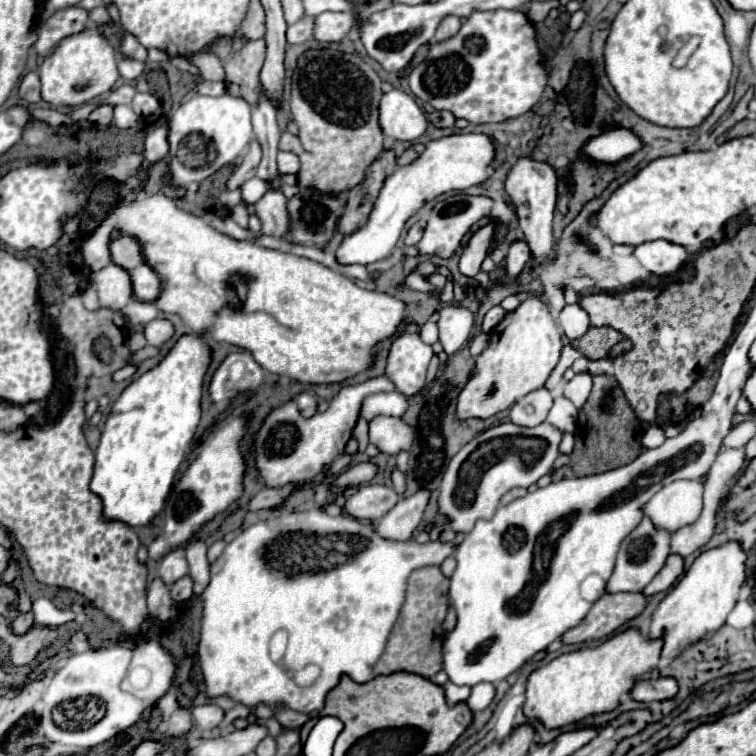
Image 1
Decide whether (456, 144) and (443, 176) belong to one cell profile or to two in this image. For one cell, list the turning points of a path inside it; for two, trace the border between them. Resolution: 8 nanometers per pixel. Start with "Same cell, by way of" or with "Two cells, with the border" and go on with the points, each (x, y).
Same cell, by way of (440, 158)

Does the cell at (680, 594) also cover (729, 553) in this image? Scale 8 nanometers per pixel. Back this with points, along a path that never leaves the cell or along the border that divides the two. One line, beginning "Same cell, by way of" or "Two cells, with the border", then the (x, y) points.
Same cell, by way of (709, 577)

